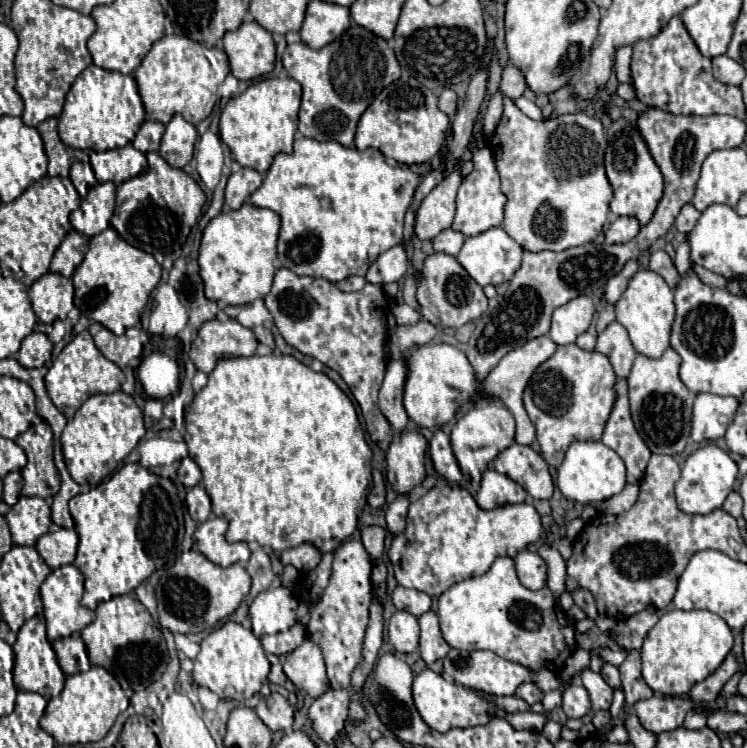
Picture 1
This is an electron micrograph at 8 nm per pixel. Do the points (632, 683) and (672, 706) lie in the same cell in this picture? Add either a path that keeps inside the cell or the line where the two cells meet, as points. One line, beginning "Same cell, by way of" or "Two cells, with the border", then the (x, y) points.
Two cells, with the border (631, 708), (637, 702), (643, 701), (644, 699), (651, 699), (652, 695), (655, 694)

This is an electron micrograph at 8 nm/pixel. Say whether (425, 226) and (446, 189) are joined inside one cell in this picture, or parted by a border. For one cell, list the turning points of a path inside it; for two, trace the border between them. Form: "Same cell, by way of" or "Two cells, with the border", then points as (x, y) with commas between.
Same cell, by way of (429, 205)

